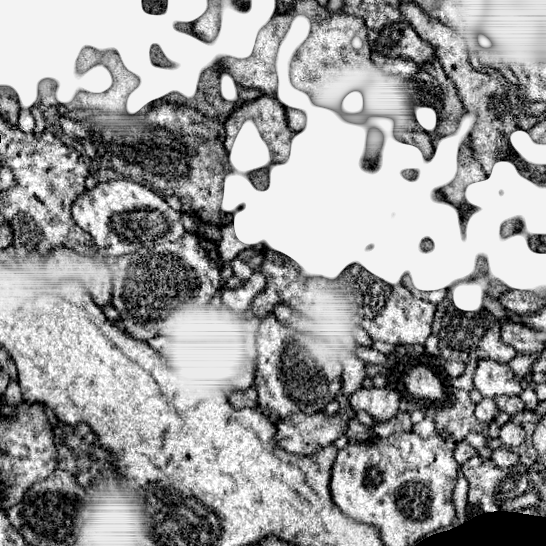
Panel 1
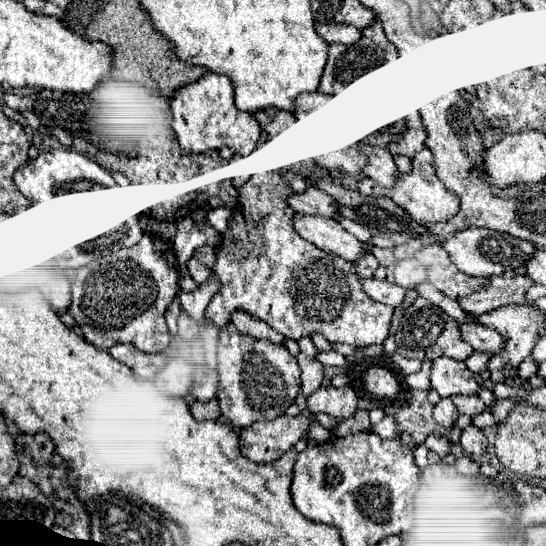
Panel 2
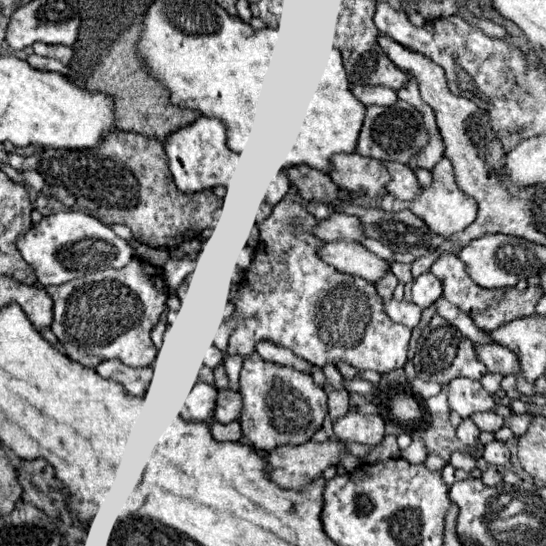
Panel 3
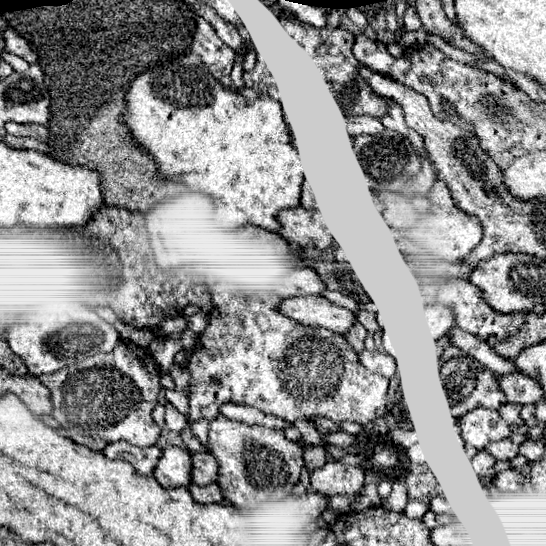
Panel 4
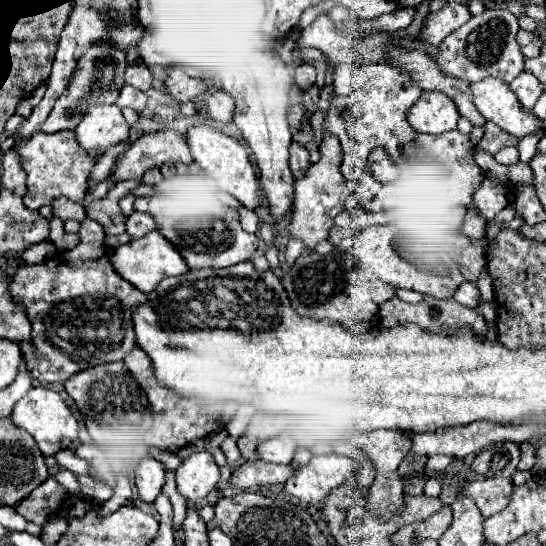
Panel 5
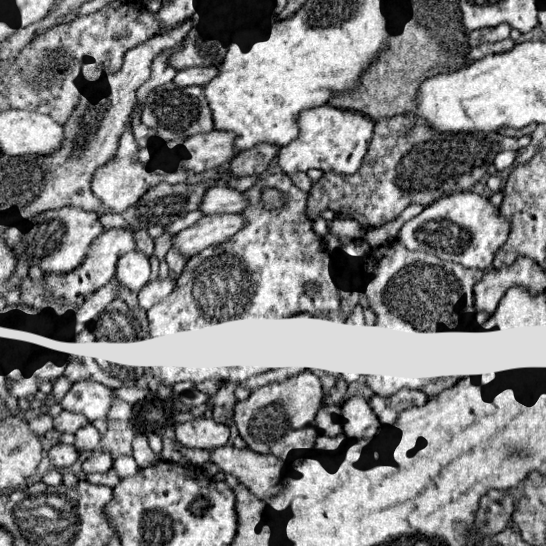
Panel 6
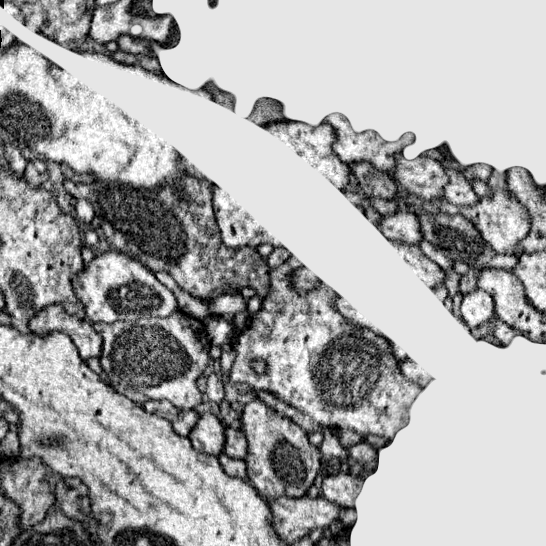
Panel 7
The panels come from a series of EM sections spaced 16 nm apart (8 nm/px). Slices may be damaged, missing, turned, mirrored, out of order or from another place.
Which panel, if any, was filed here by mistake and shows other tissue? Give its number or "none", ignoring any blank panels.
5

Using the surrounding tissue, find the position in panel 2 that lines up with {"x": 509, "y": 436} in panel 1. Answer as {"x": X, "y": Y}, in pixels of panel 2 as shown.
{"x": 470, "y": 443}

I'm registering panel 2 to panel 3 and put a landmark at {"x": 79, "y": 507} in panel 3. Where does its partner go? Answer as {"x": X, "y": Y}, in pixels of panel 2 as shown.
{"x": 76, "y": 484}

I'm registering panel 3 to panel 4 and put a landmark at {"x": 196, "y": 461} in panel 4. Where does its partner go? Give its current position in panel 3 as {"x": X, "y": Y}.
{"x": 223, "y": 398}

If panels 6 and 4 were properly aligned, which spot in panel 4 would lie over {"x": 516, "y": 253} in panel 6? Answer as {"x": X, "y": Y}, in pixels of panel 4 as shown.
{"x": 2, "y": 362}

